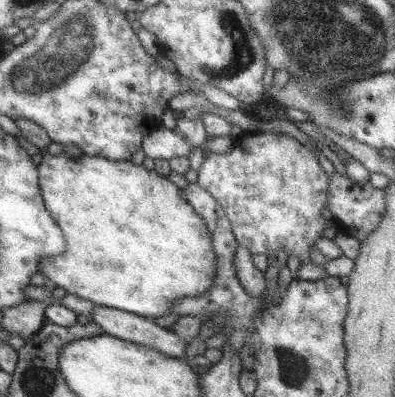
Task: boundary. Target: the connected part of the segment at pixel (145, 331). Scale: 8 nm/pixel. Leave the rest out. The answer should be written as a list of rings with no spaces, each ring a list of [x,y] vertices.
[[[94,305],[91,319],[99,325],[104,334],[118,339],[126,339],[138,345],[146,345],[166,355],[176,357],[186,355],[188,341],[177,336],[172,329],[164,329],[154,323],[154,318],[146,318],[114,307]]]

